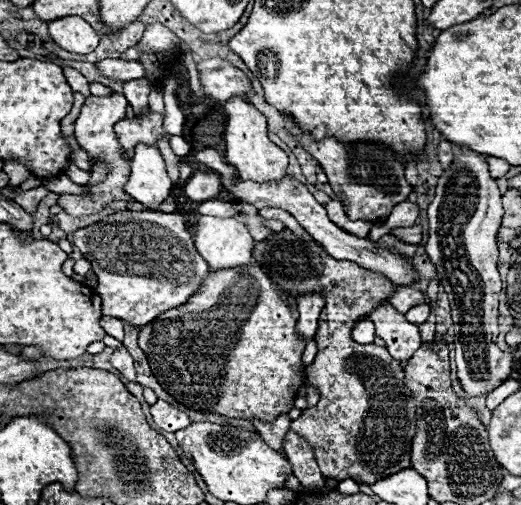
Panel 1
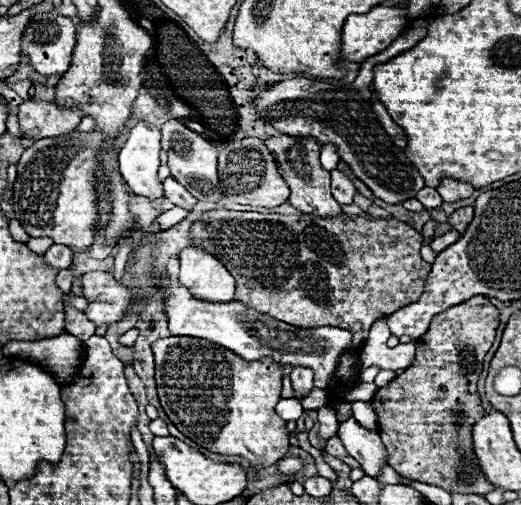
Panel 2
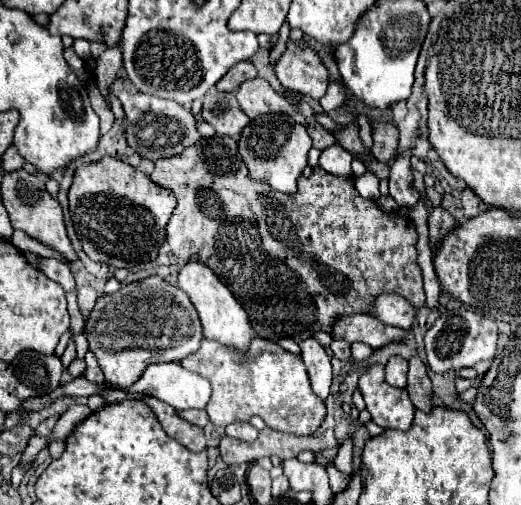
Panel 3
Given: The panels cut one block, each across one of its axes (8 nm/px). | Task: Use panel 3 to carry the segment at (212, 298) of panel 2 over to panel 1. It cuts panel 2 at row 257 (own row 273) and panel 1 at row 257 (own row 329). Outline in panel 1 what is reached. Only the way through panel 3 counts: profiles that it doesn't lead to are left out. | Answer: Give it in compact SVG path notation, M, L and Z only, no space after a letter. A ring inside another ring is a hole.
M200 216L194 226L194 244L212 270L238 268L252 260L254 240L234 218Z

